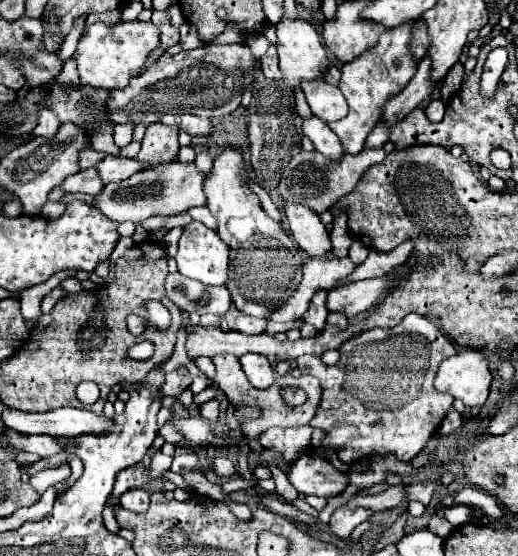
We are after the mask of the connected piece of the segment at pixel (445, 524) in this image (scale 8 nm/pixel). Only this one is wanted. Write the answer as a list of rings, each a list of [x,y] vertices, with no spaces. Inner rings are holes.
[[[434,515],[429,521],[428,530],[445,540],[450,535],[453,527],[447,520],[439,519],[437,515]]]

